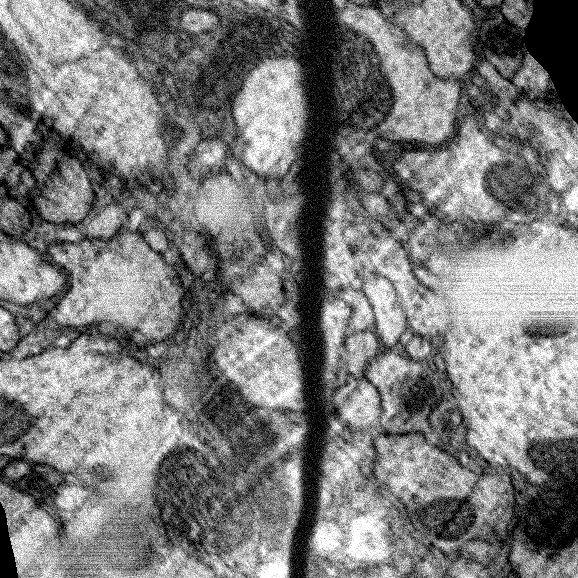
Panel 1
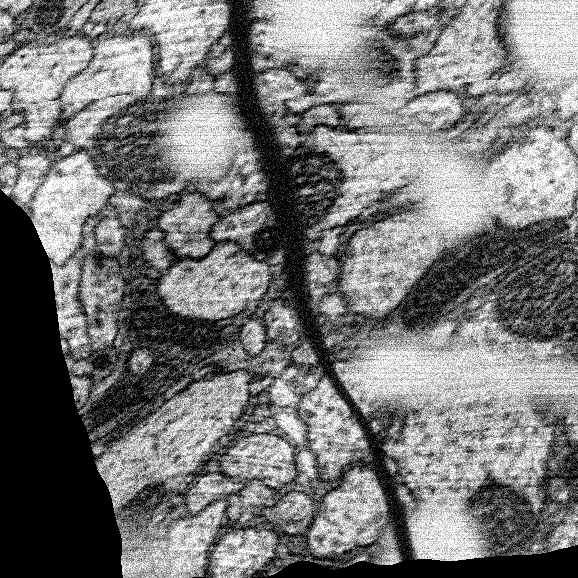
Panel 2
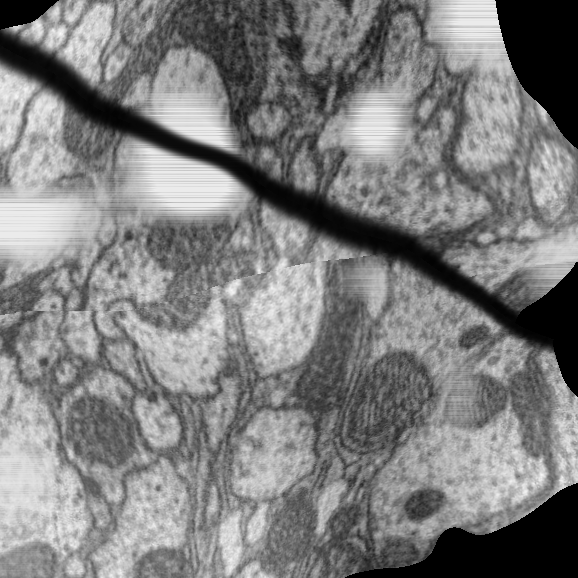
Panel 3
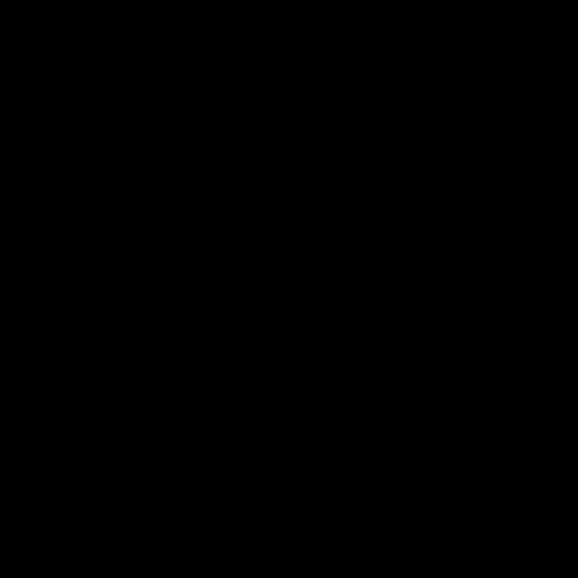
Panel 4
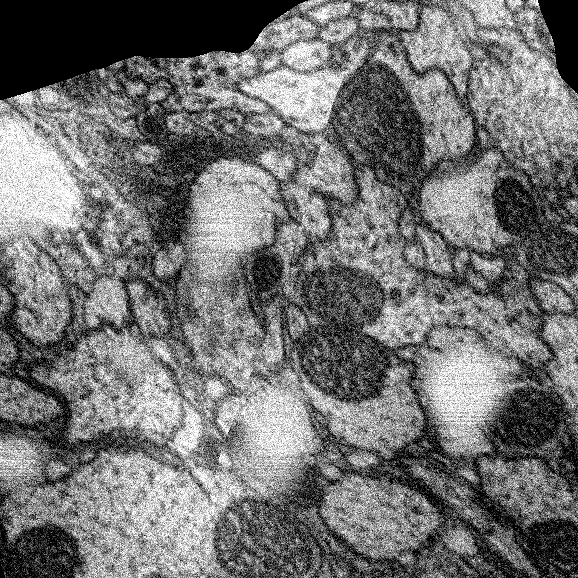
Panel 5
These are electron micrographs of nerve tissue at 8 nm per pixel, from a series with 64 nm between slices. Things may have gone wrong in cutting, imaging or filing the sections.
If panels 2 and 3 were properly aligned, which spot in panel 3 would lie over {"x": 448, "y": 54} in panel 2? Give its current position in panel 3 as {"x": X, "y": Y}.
{"x": 142, "y": 502}

